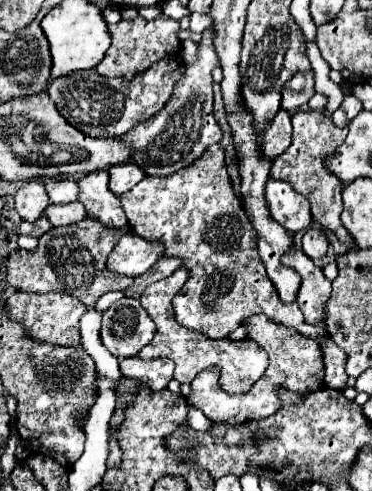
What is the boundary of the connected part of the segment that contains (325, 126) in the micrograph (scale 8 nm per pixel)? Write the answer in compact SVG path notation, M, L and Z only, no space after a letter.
M298 110L292 114L292 124L294 124L292 144L284 154L280 154L278 158L272 160L270 178L288 182L298 194L308 198L308 202L312 206L312 218L326 230L332 230L344 244L348 244L350 248L356 248L354 240L346 234L346 230L340 222L342 182L338 178L334 178L324 166L324 158L330 156L332 152L336 152L336 148L344 142L346 134L348 134L348 126L344 126L344 128L334 126L332 118L326 116L324 110L308 110L308 112Z

